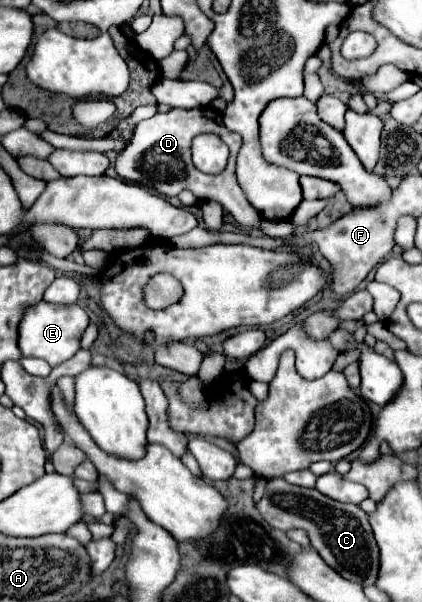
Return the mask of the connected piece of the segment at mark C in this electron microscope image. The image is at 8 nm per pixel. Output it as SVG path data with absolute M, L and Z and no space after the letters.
M280 478L268 482L266 494L260 502L256 502L256 508L262 518L278 530L288 532L292 528L304 528L310 536L312 546L324 558L324 562L346 580L360 586L374 584L378 576L378 546L368 524L368 514L360 506L334 502L328 496L320 494L316 488L292 486Z

